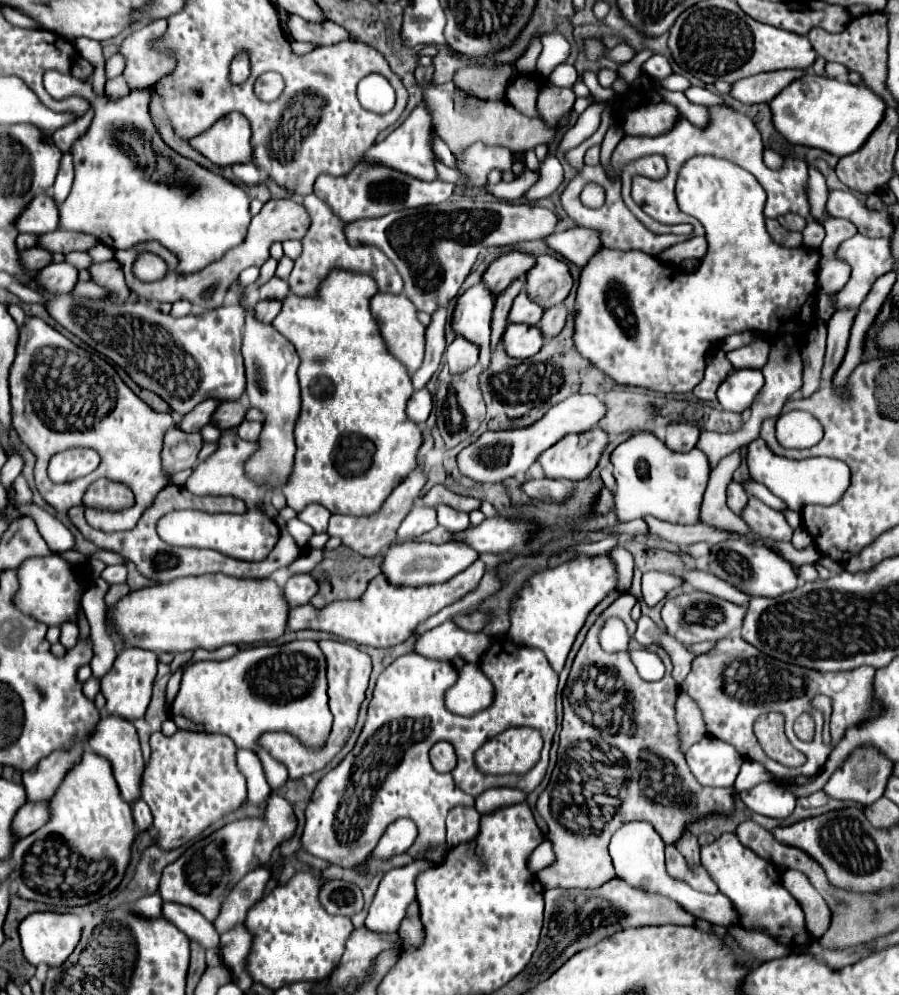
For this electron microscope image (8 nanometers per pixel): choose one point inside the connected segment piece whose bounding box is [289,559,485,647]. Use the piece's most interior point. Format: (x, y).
(385, 616)

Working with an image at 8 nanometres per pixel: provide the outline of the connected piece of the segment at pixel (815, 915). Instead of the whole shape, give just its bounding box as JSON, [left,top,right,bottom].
[783,869,831,939]

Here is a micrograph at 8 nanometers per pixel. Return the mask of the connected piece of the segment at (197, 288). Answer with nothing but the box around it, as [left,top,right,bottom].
[115,199,311,309]

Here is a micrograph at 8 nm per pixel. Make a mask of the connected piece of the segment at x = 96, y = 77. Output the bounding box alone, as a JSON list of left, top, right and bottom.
[73,37,105,91]

